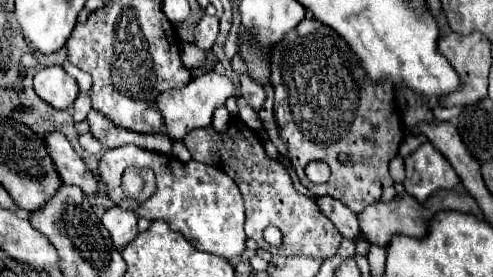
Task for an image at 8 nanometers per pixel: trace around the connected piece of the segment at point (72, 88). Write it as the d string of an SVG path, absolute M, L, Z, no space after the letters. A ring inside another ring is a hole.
M60 65L44 67L34 75L34 89L54 109L72 107L78 95L78 83Z

